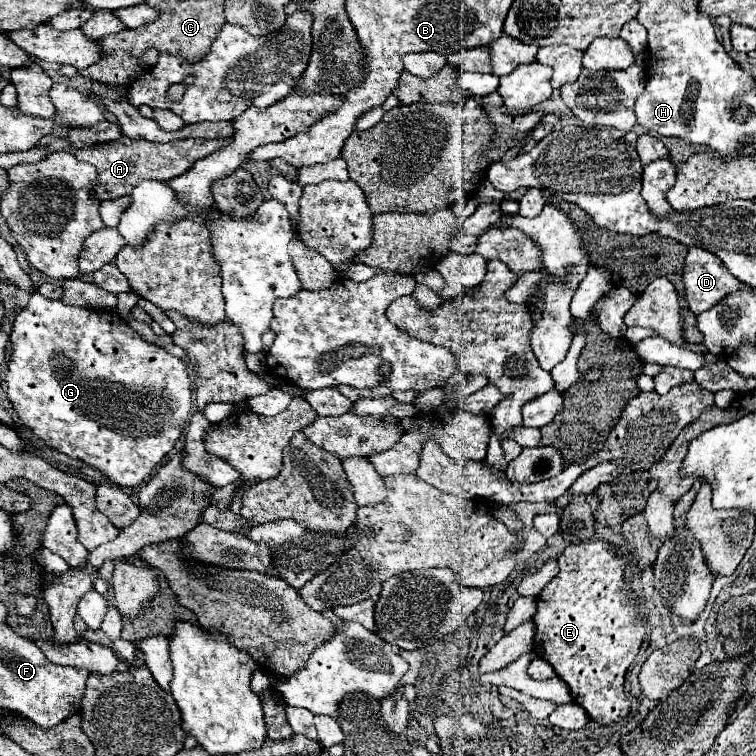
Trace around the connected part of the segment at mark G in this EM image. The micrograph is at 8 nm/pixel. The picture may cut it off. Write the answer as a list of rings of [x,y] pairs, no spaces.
[[[40,293],[30,295],[30,303],[16,315],[14,325],[12,325],[12,335],[10,335],[10,347],[12,347],[12,355],[10,355],[10,363],[8,363],[8,373],[6,373],[6,393],[8,399],[14,407],[14,411],[18,413],[20,421],[32,429],[32,433],[36,437],[40,437],[48,447],[80,459],[84,463],[88,463],[90,467],[100,469],[112,483],[120,485],[120,487],[136,487],[140,485],[144,479],[150,477],[152,469],[174,449],[176,441],[182,435],[184,425],[188,423],[190,417],[190,409],[192,409],[192,399],[190,399],[190,371],[188,371],[188,363],[166,353],[162,347],[152,345],[148,341],[144,341],[136,331],[130,329],[128,321],[124,321],[118,313],[106,313],[106,311],[94,311],[94,309],[82,309],[82,307],[70,307],[62,301],[50,301],[44,299]]]

